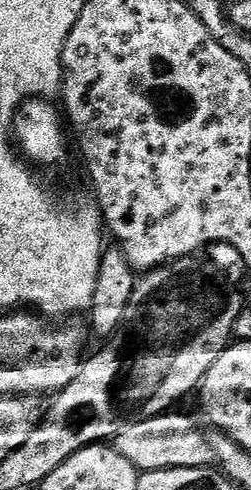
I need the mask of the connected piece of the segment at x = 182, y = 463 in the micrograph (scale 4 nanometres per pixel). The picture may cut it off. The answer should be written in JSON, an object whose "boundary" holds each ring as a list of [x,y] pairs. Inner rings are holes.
{"boundary":[[[178,412],[157,414],[143,422],[132,424],[119,432],[116,448],[139,471],[171,470],[172,468],[207,468],[215,465],[214,453],[210,447],[209,437],[194,427],[192,419]]]}

